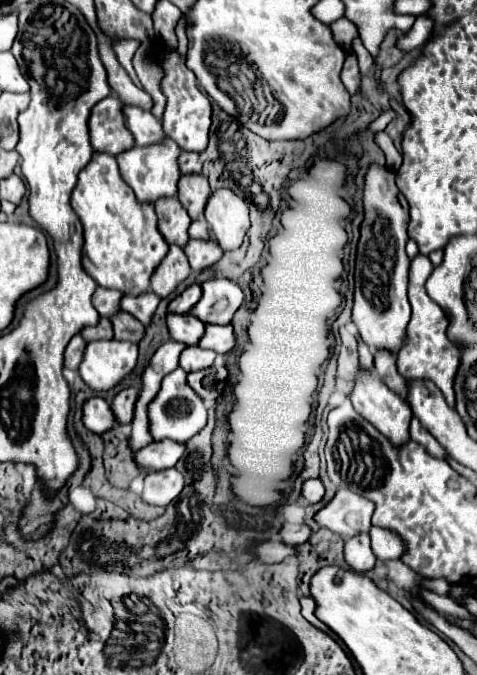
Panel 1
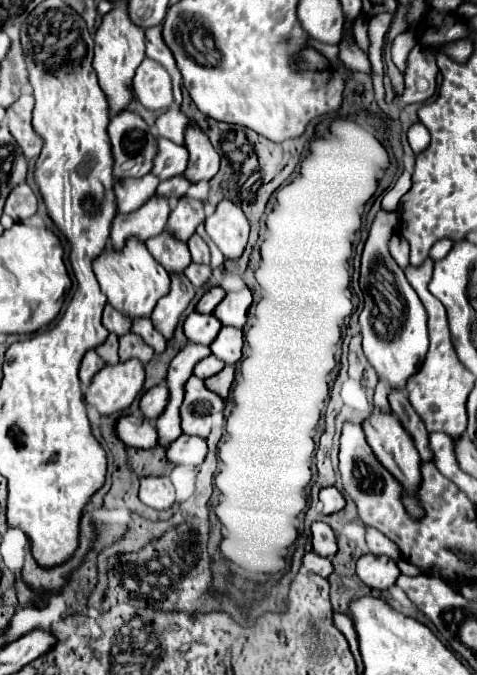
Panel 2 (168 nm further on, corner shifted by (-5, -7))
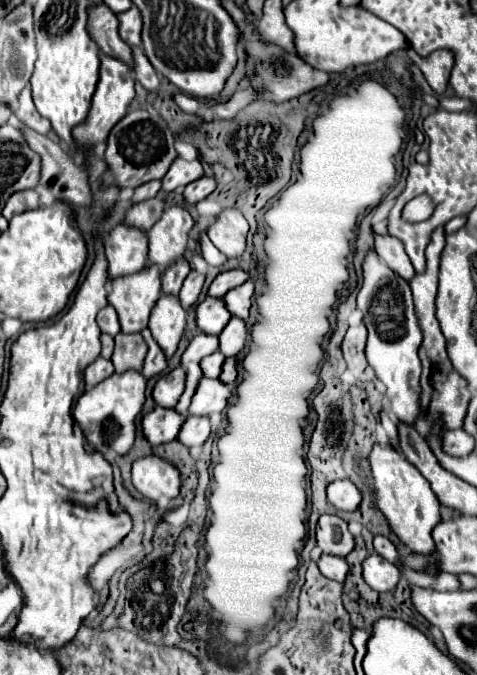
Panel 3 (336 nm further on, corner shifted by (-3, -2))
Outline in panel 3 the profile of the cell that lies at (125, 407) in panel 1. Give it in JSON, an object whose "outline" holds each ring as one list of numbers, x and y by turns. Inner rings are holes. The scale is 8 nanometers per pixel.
{"outline":[[179,366,157,380,155,390,153,390,153,398,159,406,173,408,183,390,185,390,185,370]]}

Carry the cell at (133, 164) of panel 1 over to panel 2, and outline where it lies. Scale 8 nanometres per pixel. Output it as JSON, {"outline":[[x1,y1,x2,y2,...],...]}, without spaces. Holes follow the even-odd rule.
{"outline":[[153,195,147,199,137,211,129,215,117,215,111,225,111,243,113,247,123,247,127,237,141,237,143,241,159,235,169,221,171,205,169,199,163,195]]}

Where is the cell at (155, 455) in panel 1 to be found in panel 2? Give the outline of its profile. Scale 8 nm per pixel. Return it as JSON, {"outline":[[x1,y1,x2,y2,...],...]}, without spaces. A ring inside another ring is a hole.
{"outline":[[181,435,167,447,167,461,173,465,201,465,207,455,207,443,201,437]]}

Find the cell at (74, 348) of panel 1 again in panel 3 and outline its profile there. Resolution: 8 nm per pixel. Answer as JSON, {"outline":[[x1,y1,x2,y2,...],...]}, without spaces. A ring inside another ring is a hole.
{"outline":[[97,358,93,364,89,364,89,368,85,370,85,386,87,390,91,390,93,386,97,386,99,382,103,382,105,378,109,378,113,374,113,364,111,360,105,360,105,358]]}

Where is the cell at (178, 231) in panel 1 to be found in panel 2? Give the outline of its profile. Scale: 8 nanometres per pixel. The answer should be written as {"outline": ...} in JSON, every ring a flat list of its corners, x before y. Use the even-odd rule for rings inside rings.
{"outline":[[163,231,163,233,147,239,147,249,169,273,181,273,191,263,191,253,189,253,187,241,177,239,169,231]]}

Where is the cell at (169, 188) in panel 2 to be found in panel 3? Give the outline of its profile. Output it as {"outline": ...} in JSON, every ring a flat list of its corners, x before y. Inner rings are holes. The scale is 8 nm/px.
{"outline":[[161,192,161,196,153,198,153,200,145,200,145,202,139,202,135,204,127,216,125,216,125,226,131,226,131,228,139,228,141,232,149,232,151,226,161,218,163,214,163,198,165,198,165,192]]}

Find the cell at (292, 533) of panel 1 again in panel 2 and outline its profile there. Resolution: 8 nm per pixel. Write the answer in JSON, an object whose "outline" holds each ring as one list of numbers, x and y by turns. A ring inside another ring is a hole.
{"outline":[[313,523,311,527,311,543,313,543,313,551,317,555,323,555,323,557,331,557,335,555,335,549,337,549,337,539,335,539,335,533,329,525,325,523]]}

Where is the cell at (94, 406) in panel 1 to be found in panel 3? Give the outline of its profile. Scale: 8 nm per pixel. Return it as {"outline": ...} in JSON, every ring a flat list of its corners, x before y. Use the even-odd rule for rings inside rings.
{"outline":[[157,406,153,412,143,416,143,432,153,446,159,446,175,440,185,420,187,416,179,414,175,408]]}

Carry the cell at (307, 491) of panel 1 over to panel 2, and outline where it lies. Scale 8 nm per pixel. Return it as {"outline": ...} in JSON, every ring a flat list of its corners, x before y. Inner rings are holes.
{"outline":[[325,487,325,489,321,489,319,491,319,501,323,505,323,513,327,513,327,515,341,511,343,505,345,505,345,499,339,493,337,487]]}

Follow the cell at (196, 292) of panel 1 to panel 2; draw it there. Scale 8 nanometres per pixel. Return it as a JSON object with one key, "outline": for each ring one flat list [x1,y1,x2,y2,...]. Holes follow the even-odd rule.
{"outline":[[211,287,201,299,199,299,199,303,195,305,195,311,197,313,211,313,217,305,219,305,219,301,225,297,225,289,221,289,221,287]]}

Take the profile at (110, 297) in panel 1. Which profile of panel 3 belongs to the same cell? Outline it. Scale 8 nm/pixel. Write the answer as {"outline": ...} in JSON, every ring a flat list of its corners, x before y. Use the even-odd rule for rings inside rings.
{"outline":[[105,306,99,314,97,314,97,324,101,328,101,332,109,334,109,336,117,336,119,330,119,320,117,320,117,312,111,306]]}

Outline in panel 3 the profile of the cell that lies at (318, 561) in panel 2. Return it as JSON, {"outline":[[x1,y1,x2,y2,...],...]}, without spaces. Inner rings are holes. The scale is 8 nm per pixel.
{"outline":[[321,556,321,560,317,562,319,570,323,576,335,580,335,582,345,582,347,578,347,572,349,572,349,564,345,558,339,558,339,556]]}

